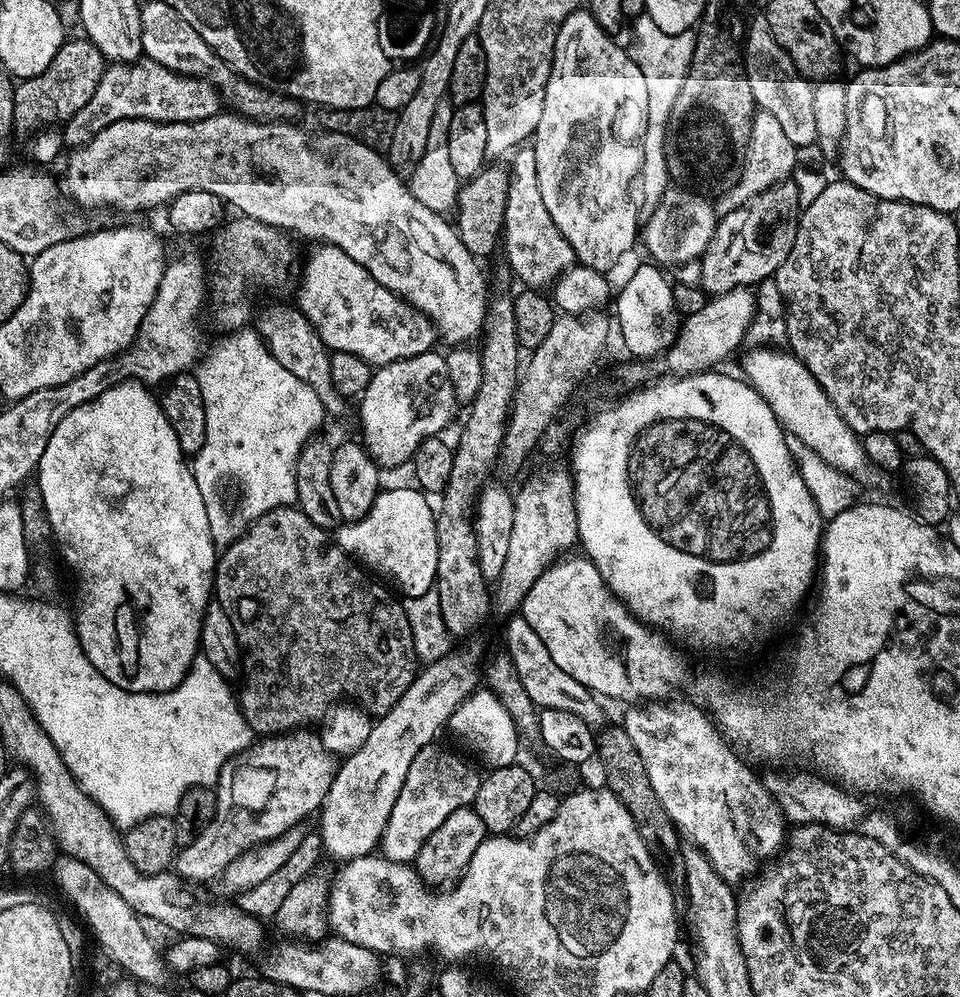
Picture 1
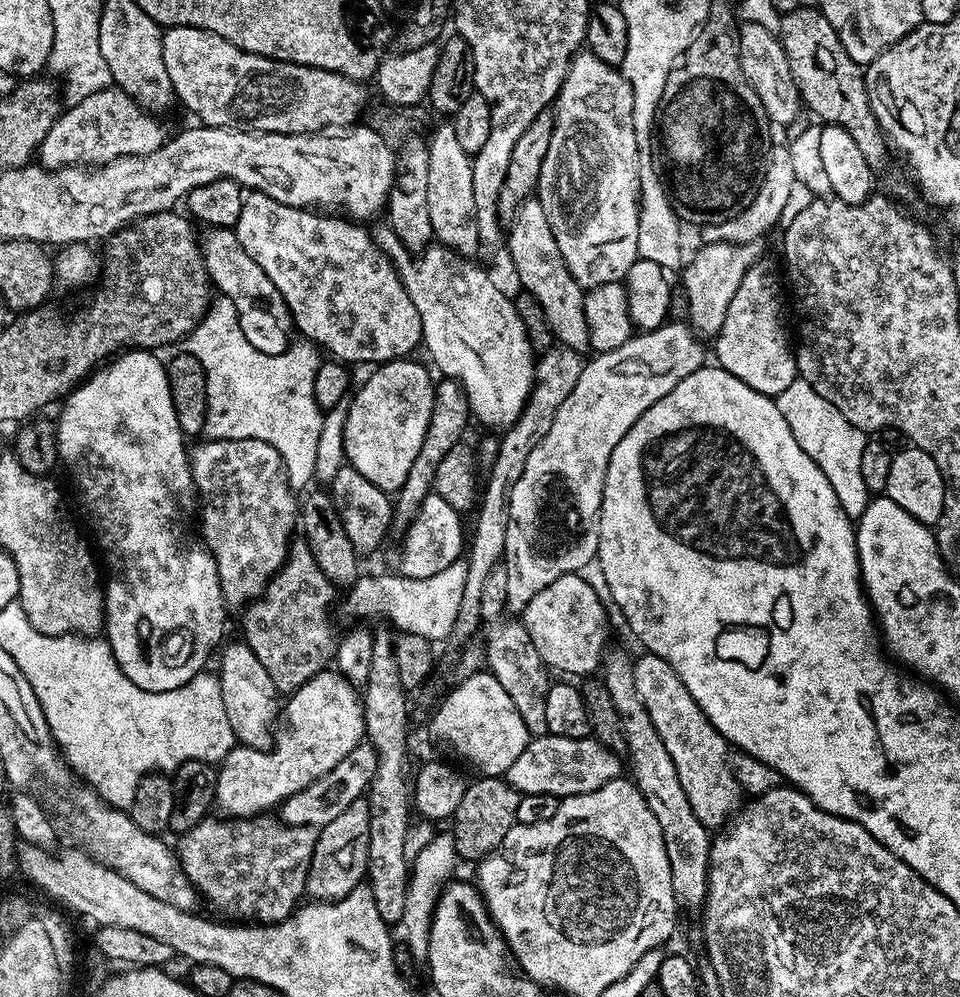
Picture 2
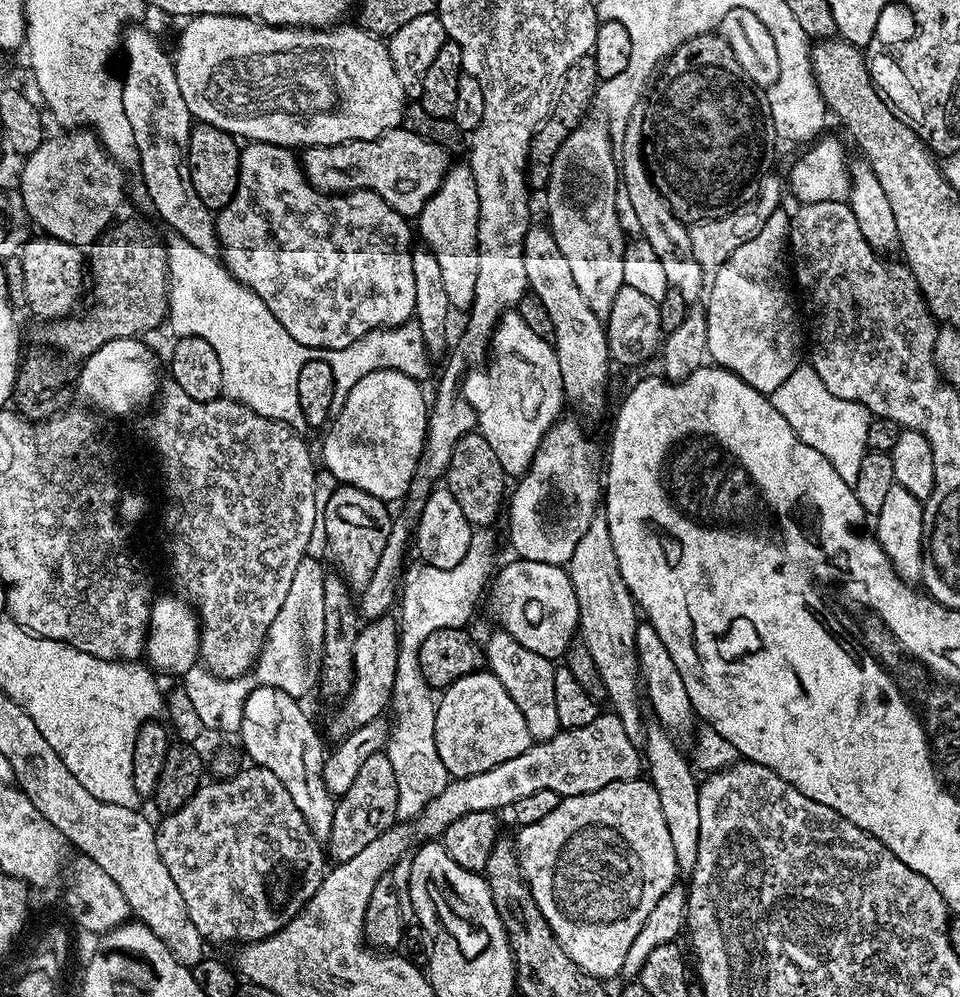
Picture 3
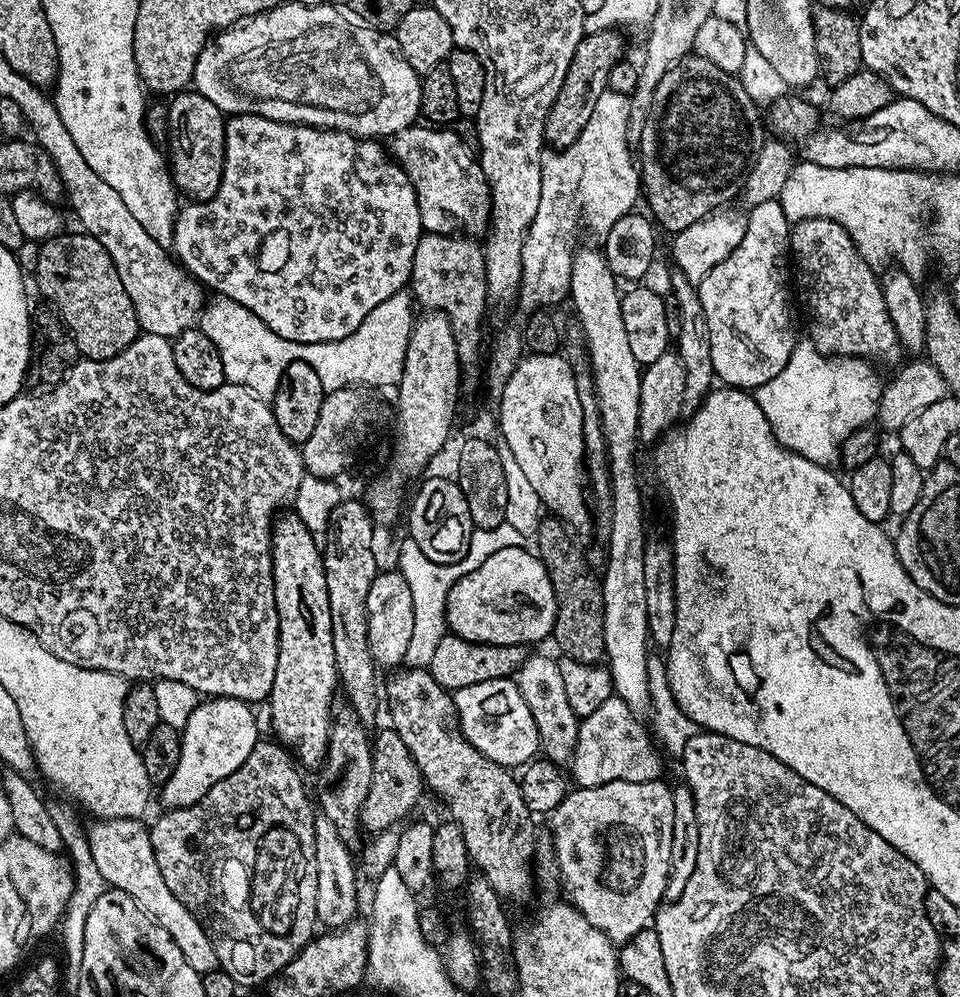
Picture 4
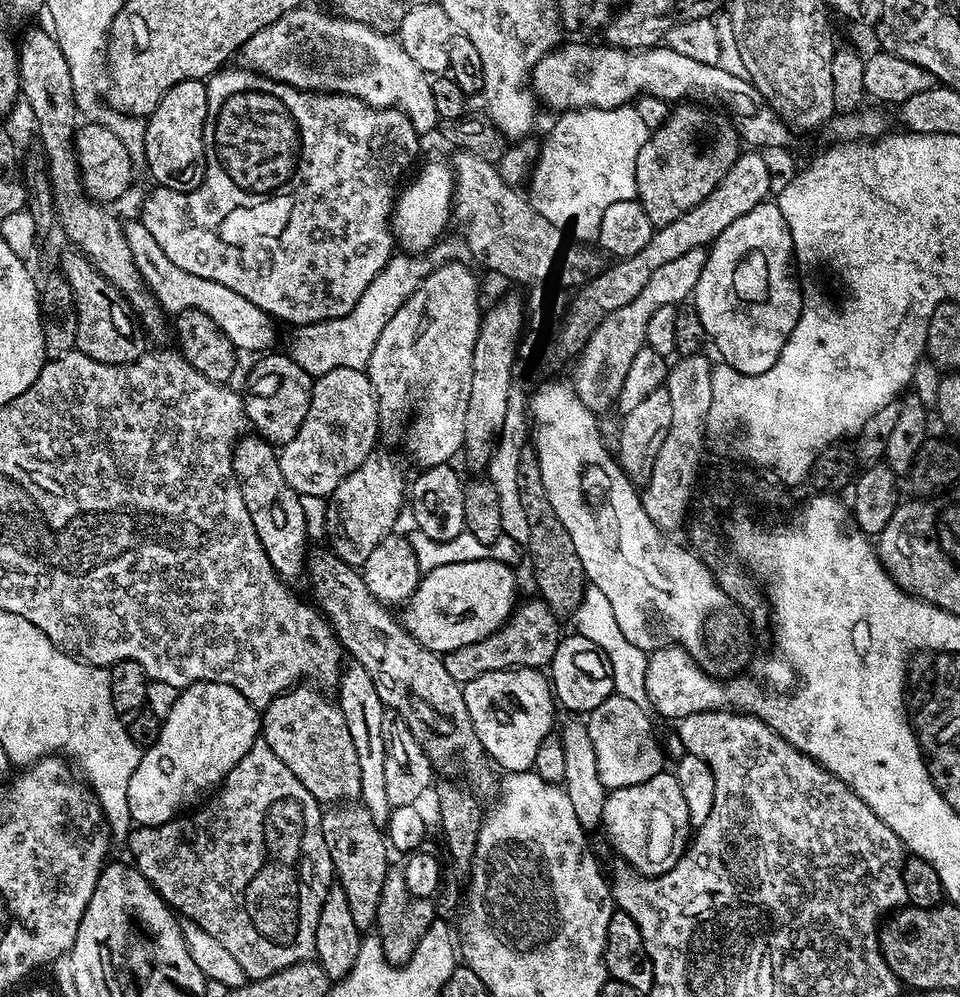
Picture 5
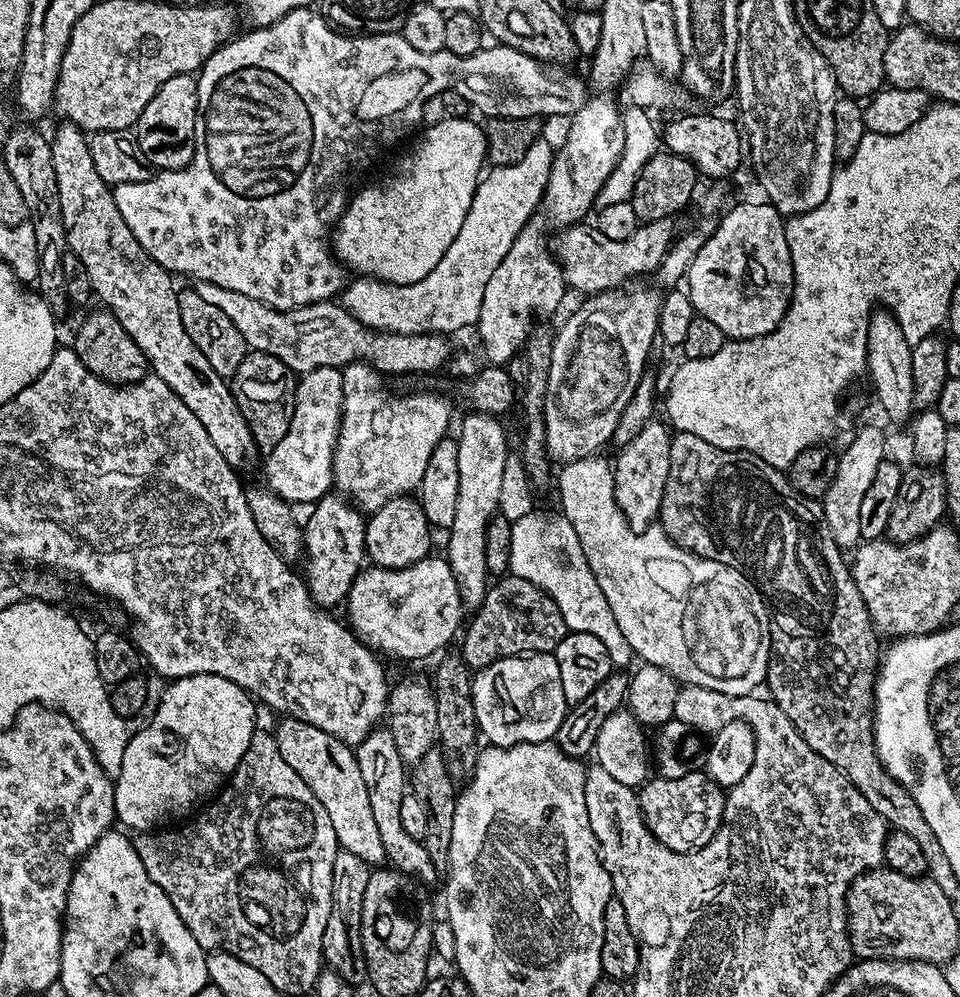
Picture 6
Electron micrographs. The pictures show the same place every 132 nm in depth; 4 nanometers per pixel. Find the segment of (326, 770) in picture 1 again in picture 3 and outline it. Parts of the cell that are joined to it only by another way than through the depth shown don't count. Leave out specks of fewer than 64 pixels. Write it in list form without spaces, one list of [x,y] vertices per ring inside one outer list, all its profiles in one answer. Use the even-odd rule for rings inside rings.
[[[385,614],[361,627],[354,642],[354,670],[356,677],[352,689],[344,697],[336,712],[336,725],[332,732],[336,738],[343,738],[356,728],[366,726],[371,720],[381,719],[386,709],[392,703],[394,678],[398,666],[398,650],[400,649],[400,634],[395,619]]]

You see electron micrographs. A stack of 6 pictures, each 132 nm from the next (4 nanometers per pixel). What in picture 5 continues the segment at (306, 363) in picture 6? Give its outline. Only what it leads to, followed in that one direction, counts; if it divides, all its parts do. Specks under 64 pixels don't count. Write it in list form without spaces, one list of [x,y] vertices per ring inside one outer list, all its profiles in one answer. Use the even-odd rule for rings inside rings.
[[[132,218],[124,224],[126,242],[130,242],[130,254],[134,254],[134,266],[138,266],[138,274],[144,279],[144,284],[149,292],[156,297],[165,313],[175,314],[182,310],[202,310],[210,318],[214,318],[216,325],[230,338],[230,342],[241,353],[256,352],[263,353],[272,344],[276,332],[272,329],[273,317],[267,316],[254,302],[242,298],[242,294],[234,294],[230,286],[222,286],[222,282],[210,282],[210,278],[198,278],[198,274],[186,274],[162,254],[162,246],[154,242],[150,230],[139,218]]]

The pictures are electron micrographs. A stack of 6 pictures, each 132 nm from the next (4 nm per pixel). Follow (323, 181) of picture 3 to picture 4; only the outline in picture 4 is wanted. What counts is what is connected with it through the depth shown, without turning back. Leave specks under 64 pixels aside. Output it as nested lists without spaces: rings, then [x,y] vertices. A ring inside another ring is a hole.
[[[413,126],[397,132],[390,140],[390,155],[406,170],[414,186],[414,194],[420,211],[420,226],[425,233],[440,232],[444,236],[467,234],[480,238],[489,231],[492,218],[492,195],[486,174],[474,152],[459,140],[452,130],[441,130],[436,126]]]

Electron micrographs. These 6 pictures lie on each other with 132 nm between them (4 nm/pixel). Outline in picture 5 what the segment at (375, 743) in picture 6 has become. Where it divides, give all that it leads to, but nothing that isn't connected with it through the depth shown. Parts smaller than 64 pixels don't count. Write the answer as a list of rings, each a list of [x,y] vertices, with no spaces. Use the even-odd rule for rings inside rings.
[[[352,662],[341,671],[338,677],[340,684],[340,713],[346,718],[346,730],[350,730],[350,738],[354,738],[354,750],[358,754],[358,770],[360,771],[359,803],[370,810],[370,818],[375,824],[387,825],[388,816],[392,813],[392,803],[386,794],[386,742],[384,741],[384,713],[386,711],[382,698],[378,698],[378,690],[374,690],[374,682],[362,666]]]

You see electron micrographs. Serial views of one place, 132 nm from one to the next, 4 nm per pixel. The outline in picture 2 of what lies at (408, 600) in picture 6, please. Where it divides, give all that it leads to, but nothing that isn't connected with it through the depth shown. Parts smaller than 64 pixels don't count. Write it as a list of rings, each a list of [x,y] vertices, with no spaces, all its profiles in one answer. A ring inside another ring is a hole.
[[[580,574],[563,576],[546,590],[538,590],[534,598],[524,608],[522,623],[530,634],[538,654],[543,657],[547,667],[572,676],[587,677],[601,667],[606,655],[604,639],[608,636],[608,624],[604,621],[604,604],[600,596],[584,581]]]

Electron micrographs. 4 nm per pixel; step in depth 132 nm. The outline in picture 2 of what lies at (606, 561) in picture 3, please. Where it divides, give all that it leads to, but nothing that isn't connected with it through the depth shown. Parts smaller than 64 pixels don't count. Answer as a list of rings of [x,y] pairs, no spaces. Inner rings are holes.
[[[616,648],[607,653],[602,661],[602,682],[606,690],[610,690],[610,699],[614,701],[614,710],[620,715],[620,725],[624,735],[626,764],[632,767],[630,773],[636,789],[646,798],[646,806],[654,810],[654,818],[658,818],[658,826],[662,826],[662,838],[666,842],[666,854],[670,858],[672,885],[676,895],[676,903],[681,909],[696,908],[703,905],[708,896],[708,849],[710,832],[694,814],[690,806],[690,798],[686,798],[686,790],[682,790],[682,782],[678,782],[678,772],[674,770],[674,762],[662,746],[662,738],[654,730],[654,722],[650,722],[650,714],[646,714],[646,706],[638,694],[638,686],[634,686],[634,660],[622,649]]]

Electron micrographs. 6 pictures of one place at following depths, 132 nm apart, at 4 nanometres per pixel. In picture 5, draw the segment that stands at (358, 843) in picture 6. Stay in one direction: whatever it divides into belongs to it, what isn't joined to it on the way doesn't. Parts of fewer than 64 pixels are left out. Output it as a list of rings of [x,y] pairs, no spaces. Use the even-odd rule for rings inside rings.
[[[293,686],[273,698],[262,712],[262,739],[290,766],[290,774],[294,774],[321,805],[352,802],[360,794],[354,738],[350,738],[350,730],[346,730],[346,718],[339,707],[333,701],[331,704],[316,688],[319,687]]]

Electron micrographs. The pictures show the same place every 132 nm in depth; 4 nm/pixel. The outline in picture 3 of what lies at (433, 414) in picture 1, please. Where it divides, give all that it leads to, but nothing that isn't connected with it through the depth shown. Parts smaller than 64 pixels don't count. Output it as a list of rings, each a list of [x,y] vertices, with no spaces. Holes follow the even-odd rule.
[[[394,370],[371,372],[366,374],[366,378],[354,382],[354,390],[350,390],[346,402],[331,421],[332,432],[323,433],[324,445],[320,448],[320,456],[324,459],[326,471],[334,474],[340,484],[352,484],[358,490],[366,490],[366,494],[374,494],[374,498],[379,500],[403,501],[412,475],[416,473],[416,461],[420,459],[424,441],[428,439],[430,404],[427,399],[424,401],[424,392],[420,388],[423,388],[421,381]]]

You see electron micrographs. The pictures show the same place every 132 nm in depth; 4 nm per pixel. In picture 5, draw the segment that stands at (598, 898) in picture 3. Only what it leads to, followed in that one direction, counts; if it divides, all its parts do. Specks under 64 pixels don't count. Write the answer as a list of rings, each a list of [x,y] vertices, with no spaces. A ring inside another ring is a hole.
[[[668,770],[654,774],[654,778],[646,782],[638,782],[638,786],[611,789],[604,798],[603,831],[608,831],[613,846],[622,855],[632,855],[631,867],[639,875],[649,878],[670,871],[680,861],[690,840],[690,822],[691,816],[687,812],[686,799],[683,798],[679,778]]]

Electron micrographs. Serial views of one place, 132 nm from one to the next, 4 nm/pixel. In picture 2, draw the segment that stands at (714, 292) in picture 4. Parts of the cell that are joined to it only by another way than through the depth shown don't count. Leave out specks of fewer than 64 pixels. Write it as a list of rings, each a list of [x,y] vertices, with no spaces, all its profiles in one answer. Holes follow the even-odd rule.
[[[764,262],[753,264],[746,270],[742,282],[738,282],[738,290],[734,298],[730,298],[730,310],[726,310],[726,322],[722,322],[722,330],[714,337],[714,344],[715,363],[764,396],[775,398],[786,390],[786,386],[790,386],[790,382],[798,379],[794,344],[791,339],[788,341],[788,324],[784,321],[784,296],[780,293],[780,280]]]

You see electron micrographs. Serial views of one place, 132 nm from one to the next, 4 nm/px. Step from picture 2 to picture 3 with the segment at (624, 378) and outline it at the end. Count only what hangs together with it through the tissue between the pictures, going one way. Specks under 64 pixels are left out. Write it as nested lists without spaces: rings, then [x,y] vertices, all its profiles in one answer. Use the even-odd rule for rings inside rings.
[[[557,420],[542,438],[528,471],[519,477],[520,485],[513,492],[511,489],[510,499],[506,504],[508,536],[516,551],[513,553],[521,560],[567,565],[582,534],[586,534],[590,522],[598,514],[598,505],[602,500],[602,480],[601,477],[600,480],[596,477],[596,448],[592,445],[591,438],[580,429],[581,421],[576,420]]]

